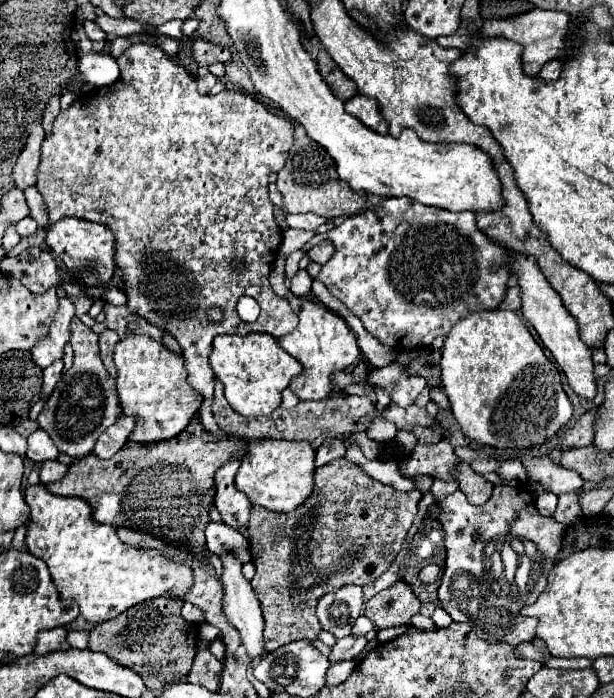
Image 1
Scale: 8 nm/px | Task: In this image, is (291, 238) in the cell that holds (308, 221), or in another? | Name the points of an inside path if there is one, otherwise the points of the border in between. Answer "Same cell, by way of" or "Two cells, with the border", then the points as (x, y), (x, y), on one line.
Two cells, with the border (289, 227), (303, 231), (314, 231)

